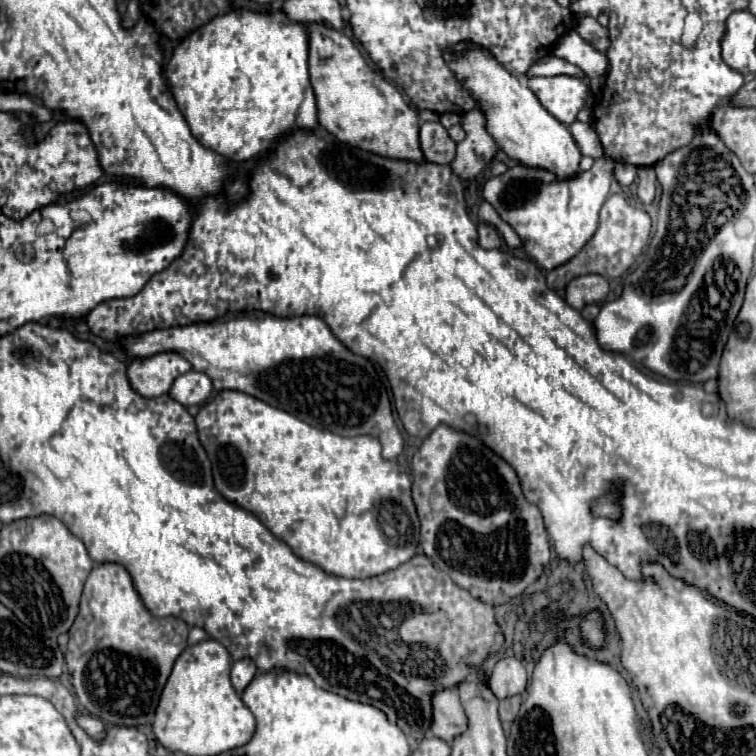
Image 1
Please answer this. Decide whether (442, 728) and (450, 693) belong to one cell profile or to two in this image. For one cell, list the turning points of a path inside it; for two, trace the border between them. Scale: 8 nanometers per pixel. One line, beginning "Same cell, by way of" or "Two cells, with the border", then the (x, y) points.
Same cell, by way of (448, 711)

